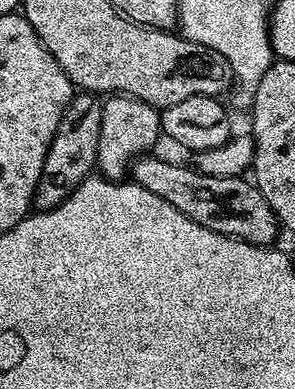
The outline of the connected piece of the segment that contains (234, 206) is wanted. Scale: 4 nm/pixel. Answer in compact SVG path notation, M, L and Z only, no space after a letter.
M141 156L134 163L134 178L154 196L162 196L178 212L194 220L202 228L210 228L231 238L240 238L255 246L272 246L275 243L278 223L275 212L251 181L222 176L206 176L191 165L179 166L176 162L163 162L153 156Z

